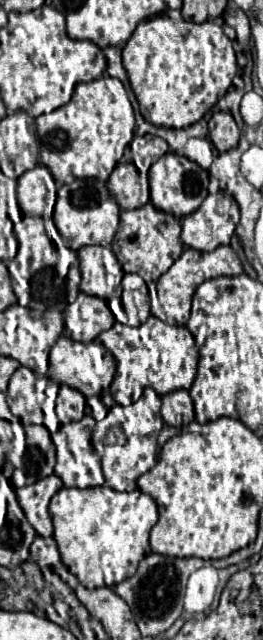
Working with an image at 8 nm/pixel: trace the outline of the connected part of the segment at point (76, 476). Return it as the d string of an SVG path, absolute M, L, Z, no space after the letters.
M60 431L60 435L56 435L56 453L58 457L56 457L54 473L62 479L64 487L86 489L86 487L104 485L104 475L96 451L72 455L72 451L68 449L68 437Z

